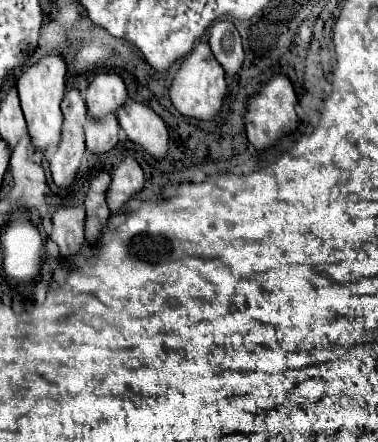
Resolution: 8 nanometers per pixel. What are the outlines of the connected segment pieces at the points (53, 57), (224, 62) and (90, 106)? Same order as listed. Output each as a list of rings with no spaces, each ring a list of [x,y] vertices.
[[[47,54],[43,56],[37,64],[31,64],[23,74],[17,78],[17,90],[19,90],[19,100],[21,108],[27,120],[27,128],[33,140],[33,146],[37,150],[47,150],[59,142],[61,134],[61,124],[63,124],[63,114],[61,114],[61,98],[65,94],[65,74],[67,74],[67,64],[61,54]]]
[[[229,20],[215,22],[209,30],[209,46],[227,74],[235,74],[241,68],[245,54],[241,46],[241,36],[233,22]]]
[[[99,72],[85,90],[87,110],[95,118],[115,112],[125,100],[127,100],[125,82],[115,72]]]

